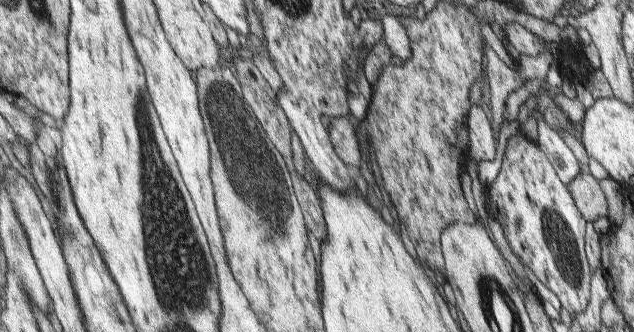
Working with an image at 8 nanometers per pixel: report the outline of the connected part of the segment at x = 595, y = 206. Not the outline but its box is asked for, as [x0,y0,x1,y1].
[568,172,607,222]

